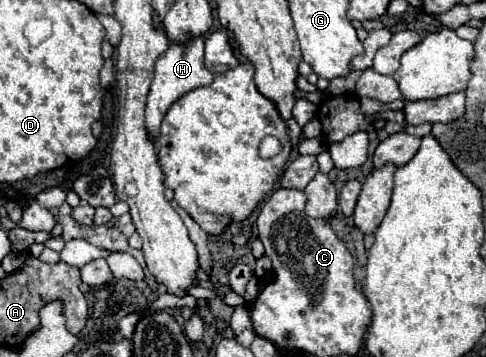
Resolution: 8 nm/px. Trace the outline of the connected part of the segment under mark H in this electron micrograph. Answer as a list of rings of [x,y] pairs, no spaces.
[[[197,37],[193,43],[187,43],[187,45],[175,45],[175,43],[171,43],[169,49],[155,63],[155,77],[153,77],[153,83],[151,83],[149,97],[147,97],[145,119],[147,119],[149,139],[155,141],[159,137],[159,125],[161,125],[165,113],[169,111],[169,107],[179,97],[183,97],[185,93],[189,93],[189,91],[193,91],[197,87],[211,85],[213,79],[215,79],[215,75],[203,63],[203,39],[201,37]]]

